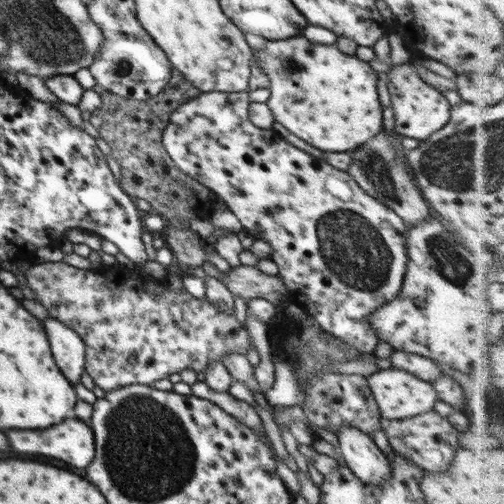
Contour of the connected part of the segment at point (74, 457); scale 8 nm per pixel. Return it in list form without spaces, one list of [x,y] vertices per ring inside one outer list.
[[[76,418],[64,420],[62,424],[46,430],[8,430],[8,440],[16,452],[50,456],[76,468],[86,468],[94,460],[94,433],[90,430],[90,425],[86,426],[82,420]]]

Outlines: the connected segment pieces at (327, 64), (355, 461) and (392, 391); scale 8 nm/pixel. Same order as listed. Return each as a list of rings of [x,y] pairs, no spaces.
[[[302,36],[267,40],[262,49],[255,51],[253,60],[270,79],[271,95],[266,104],[270,107],[275,121],[310,146],[324,152],[350,152],[356,146],[364,146],[382,130],[382,106],[376,92],[378,74],[368,62],[342,54],[337,46],[320,44],[320,50],[312,50],[312,42]]]
[[[351,426],[340,428],[337,437],[342,458],[355,476],[368,485],[384,485],[391,466],[387,456],[373,442],[373,437]]]
[[[396,368],[379,370],[367,377],[372,396],[377,402],[381,418],[390,420],[404,420],[412,418],[441,407],[439,396],[431,382],[426,382],[410,372]]]

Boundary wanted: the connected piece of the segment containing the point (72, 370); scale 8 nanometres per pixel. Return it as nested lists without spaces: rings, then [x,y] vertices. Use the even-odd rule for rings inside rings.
[[[54,317],[44,320],[44,328],[58,368],[64,372],[66,378],[70,378],[72,384],[80,383],[85,371],[84,341],[75,330]]]

